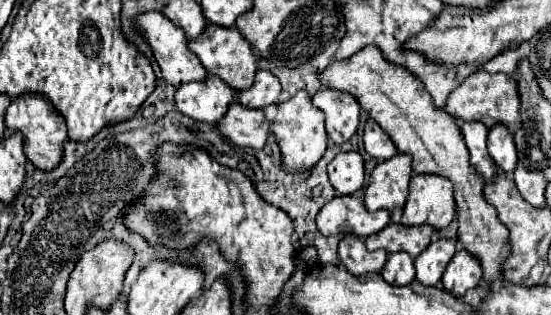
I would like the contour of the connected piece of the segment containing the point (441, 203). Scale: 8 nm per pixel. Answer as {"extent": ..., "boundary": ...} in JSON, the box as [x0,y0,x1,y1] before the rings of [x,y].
{"extent":[403,175,455,229],"boundary":[[[413,175],[409,183],[409,195],[403,209],[403,225],[431,225],[443,229],[455,215],[453,185],[447,177],[437,175]]]}

